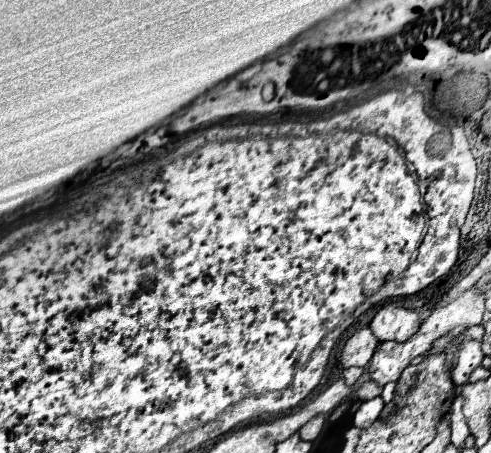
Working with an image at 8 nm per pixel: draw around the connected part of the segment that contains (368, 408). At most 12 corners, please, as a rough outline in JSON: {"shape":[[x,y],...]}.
{"shape":[[374,397],[354,413],[354,427],[370,427],[378,419],[382,397]]}

